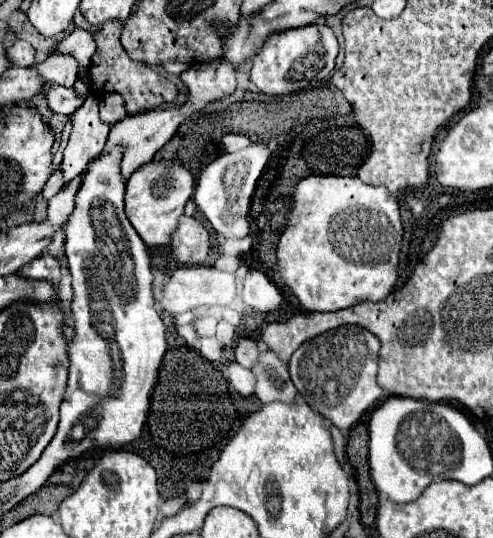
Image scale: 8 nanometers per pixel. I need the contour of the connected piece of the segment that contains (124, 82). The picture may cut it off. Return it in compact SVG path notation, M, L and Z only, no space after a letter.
M110 21L110 23L104 23L102 29L94 35L98 49L92 57L90 79L92 79L92 87L96 89L96 93L108 93L108 91L120 93L126 101L126 111L132 115L140 113L144 109L156 109L166 103L172 103L178 95L176 85L170 79L166 79L164 75L160 75L158 69L146 69L144 63L132 63L132 59L122 57L120 33L122 33L122 23Z

